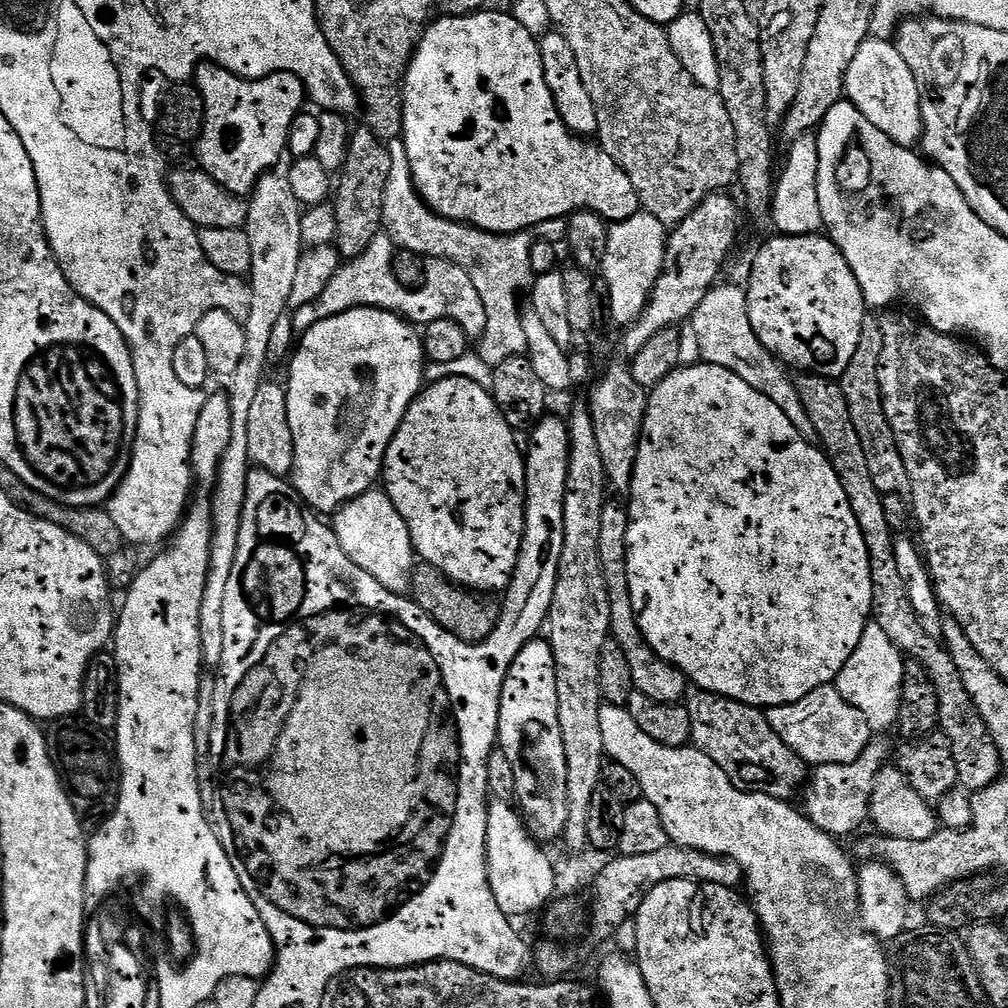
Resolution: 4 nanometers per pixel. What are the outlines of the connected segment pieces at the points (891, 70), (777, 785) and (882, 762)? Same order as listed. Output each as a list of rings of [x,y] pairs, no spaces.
[[[870,36],[860,44],[858,53],[851,60],[845,76],[845,95],[868,121],[873,122],[874,126],[882,130],[895,144],[913,149],[923,137],[920,104],[922,90],[919,84],[916,83],[915,73],[910,71],[905,66],[904,60],[899,57],[899,52],[893,41]]]
[[[704,689],[692,692],[686,699],[691,716],[691,743],[716,762],[736,789],[781,797],[782,790],[792,790],[807,781],[808,766],[782,742],[761,709]]]
[[[869,739],[857,760],[819,765],[811,773],[808,793],[804,796],[802,811],[810,822],[834,837],[845,838],[870,820],[869,808],[875,792],[875,780],[880,769],[889,763],[892,748],[884,740]]]

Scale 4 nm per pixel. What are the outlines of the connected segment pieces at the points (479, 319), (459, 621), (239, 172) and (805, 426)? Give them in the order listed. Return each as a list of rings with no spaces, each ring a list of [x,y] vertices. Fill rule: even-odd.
[[[390,235],[377,236],[361,256],[351,257],[347,262],[341,263],[337,273],[312,304],[294,312],[297,322],[301,326],[307,326],[351,308],[380,308],[407,316],[407,319],[422,326],[440,319],[450,319],[465,331],[469,339],[480,338],[486,328],[486,310],[472,279],[462,267],[446,259],[427,257],[423,261],[424,268],[434,274],[427,276],[420,290],[410,290],[407,285],[398,282],[394,274],[392,260],[397,251]]]
[[[423,562],[413,567],[410,594],[414,603],[442,629],[446,629],[467,644],[480,644],[492,634],[500,620],[501,605],[495,597],[456,585],[436,567]]]
[[[202,62],[196,68],[195,84],[195,91],[202,101],[202,127],[198,133],[199,167],[213,176],[227,192],[251,193],[261,176],[271,173],[277,167],[275,164],[279,162],[280,155],[285,155],[291,124],[306,104],[304,83],[293,72],[275,72],[263,80],[245,80],[243,76],[227,72],[216,64]]]
[[[717,283],[692,313],[691,324],[692,332],[696,335],[696,344],[700,347],[699,359],[703,363],[722,366],[738,374],[738,378],[754,386],[754,390],[773,400],[802,435],[807,438],[816,436],[816,428],[802,402],[800,391],[796,389],[793,377],[784,373],[785,365],[768,352],[762,342],[758,342],[756,331],[750,326],[748,294],[741,285],[739,288],[736,284]]]

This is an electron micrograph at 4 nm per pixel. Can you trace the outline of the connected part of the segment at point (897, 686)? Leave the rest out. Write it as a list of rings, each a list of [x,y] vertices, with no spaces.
[[[869,622],[846,666],[836,675],[834,686],[852,707],[858,709],[871,730],[886,730],[899,721],[900,700],[904,695],[905,657],[875,622]]]

